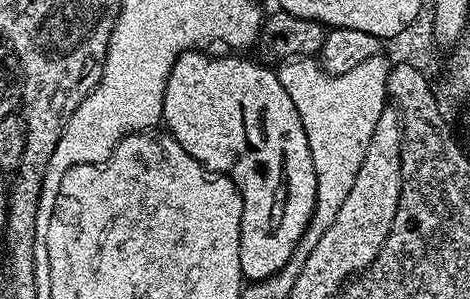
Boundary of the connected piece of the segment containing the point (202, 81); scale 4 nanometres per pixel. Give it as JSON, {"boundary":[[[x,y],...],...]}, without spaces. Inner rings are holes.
{"boundary":[[[194,50],[183,52],[177,57],[173,64],[173,69],[169,71],[169,81],[163,94],[163,114],[161,119],[168,135],[183,146],[183,150],[193,153],[204,168],[209,168],[213,172],[222,172],[225,176],[230,176],[237,183],[238,190],[243,198],[243,218],[241,219],[241,233],[239,234],[239,266],[241,275],[246,281],[260,282],[273,276],[291,258],[299,238],[303,238],[303,230],[309,225],[309,219],[313,213],[313,207],[317,205],[317,179],[313,173],[313,163],[311,162],[311,150],[307,146],[307,134],[303,130],[303,122],[295,110],[295,102],[291,102],[291,97],[287,95],[287,90],[283,90],[283,82],[279,82],[276,71],[264,63],[256,64],[253,60],[244,60],[241,54],[225,54],[229,56],[208,56],[210,53],[205,50]]]}

